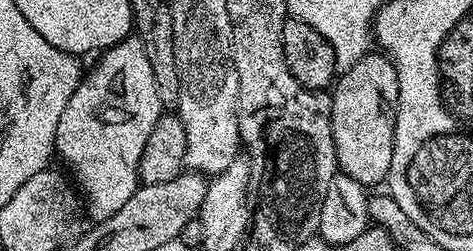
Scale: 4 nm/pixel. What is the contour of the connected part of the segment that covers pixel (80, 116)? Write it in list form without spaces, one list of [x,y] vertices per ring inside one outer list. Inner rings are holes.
[[[130,34],[112,48],[105,48],[99,53],[97,60],[100,61],[89,72],[87,69],[81,75],[80,85],[74,90],[74,94],[70,94],[66,110],[62,110],[56,131],[55,150],[55,155],[59,159],[61,156],[68,163],[67,171],[75,187],[82,193],[87,215],[89,212],[96,222],[117,213],[137,190],[140,184],[142,150],[146,150],[146,138],[150,138],[150,130],[154,130],[162,114],[158,90],[154,86],[154,73],[150,71],[144,44],[136,35]]]

